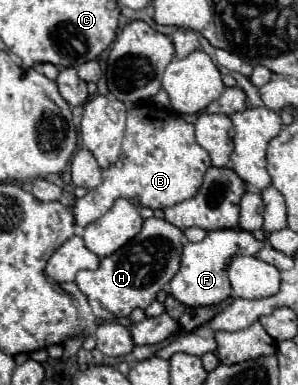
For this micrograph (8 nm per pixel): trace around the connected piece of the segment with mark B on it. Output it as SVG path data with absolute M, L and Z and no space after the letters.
M149 102L135 104L127 110L127 130L121 146L119 162L103 170L103 184L89 190L73 206L77 226L87 226L99 220L117 198L139 198L141 206L167 208L177 202L195 198L203 174L211 166L211 158L195 140L193 124L185 122L171 110L161 110Z

